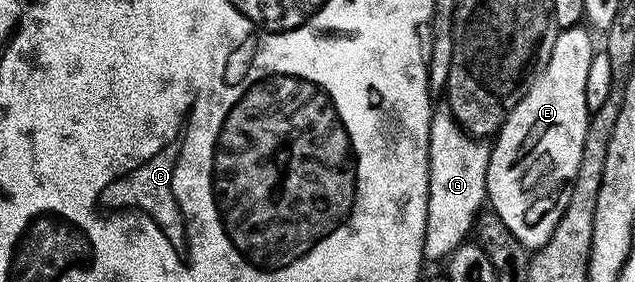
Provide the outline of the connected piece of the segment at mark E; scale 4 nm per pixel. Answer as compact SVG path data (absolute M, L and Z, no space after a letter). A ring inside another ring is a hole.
M583 25L572 26L569 30L557 33L554 52L550 52L550 64L546 64L526 96L522 96L520 103L508 113L504 125L495 135L496 143L493 141L490 146L492 155L486 176L487 201L491 209L501 217L502 223L532 252L550 240L568 203L568 191L578 172L578 160L582 160L582 140L586 140L590 117L586 104L586 72L590 72L590 60L594 53L591 36Z

